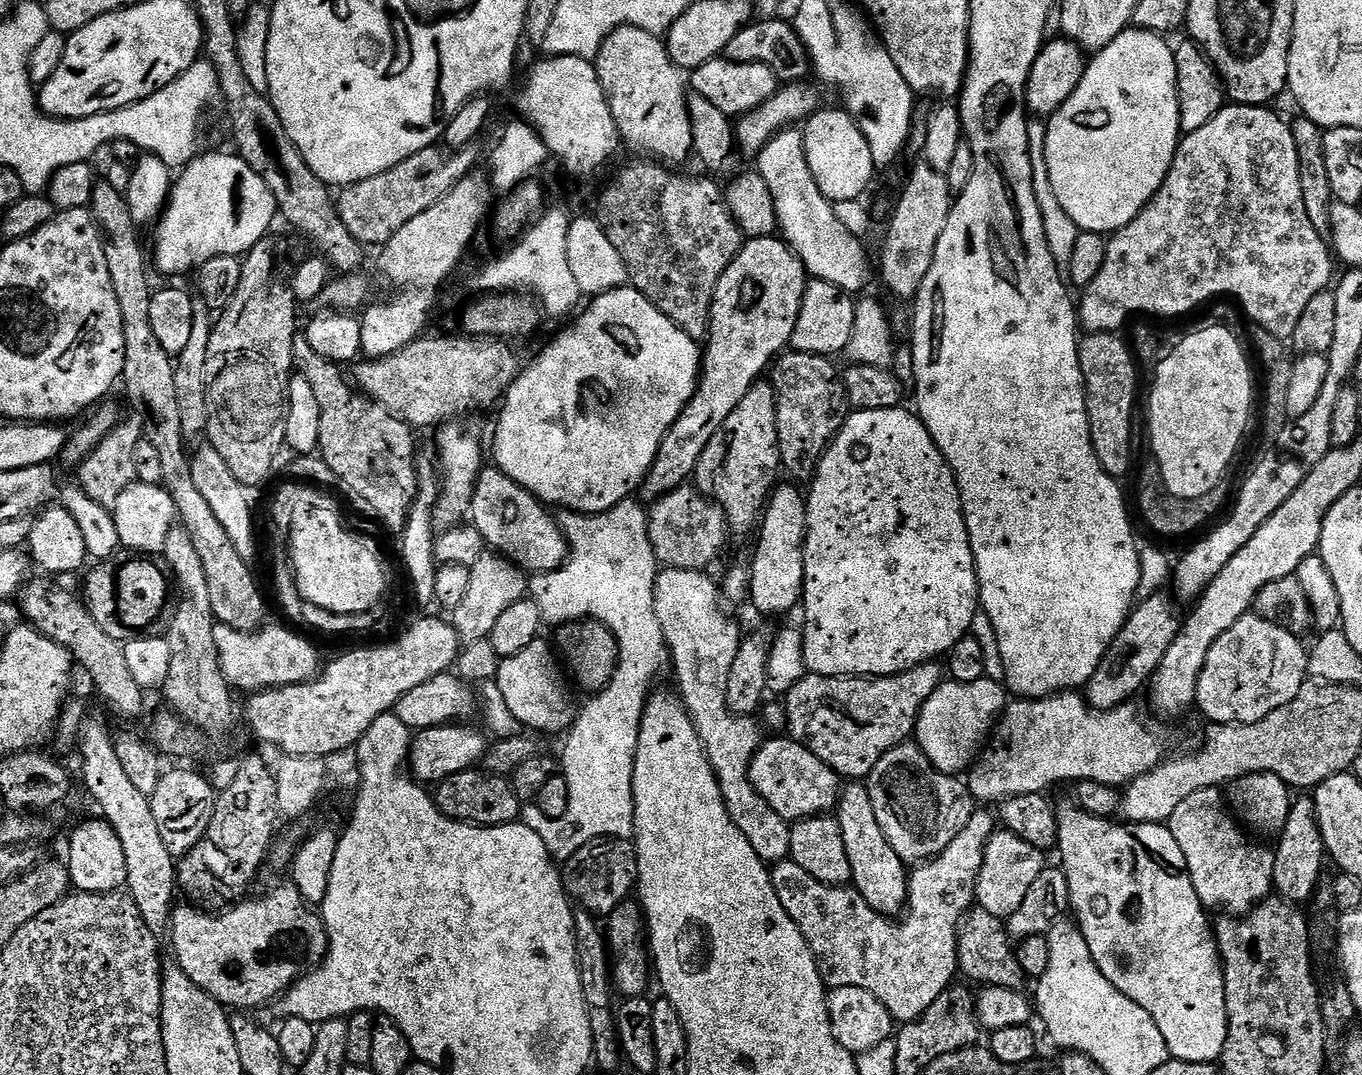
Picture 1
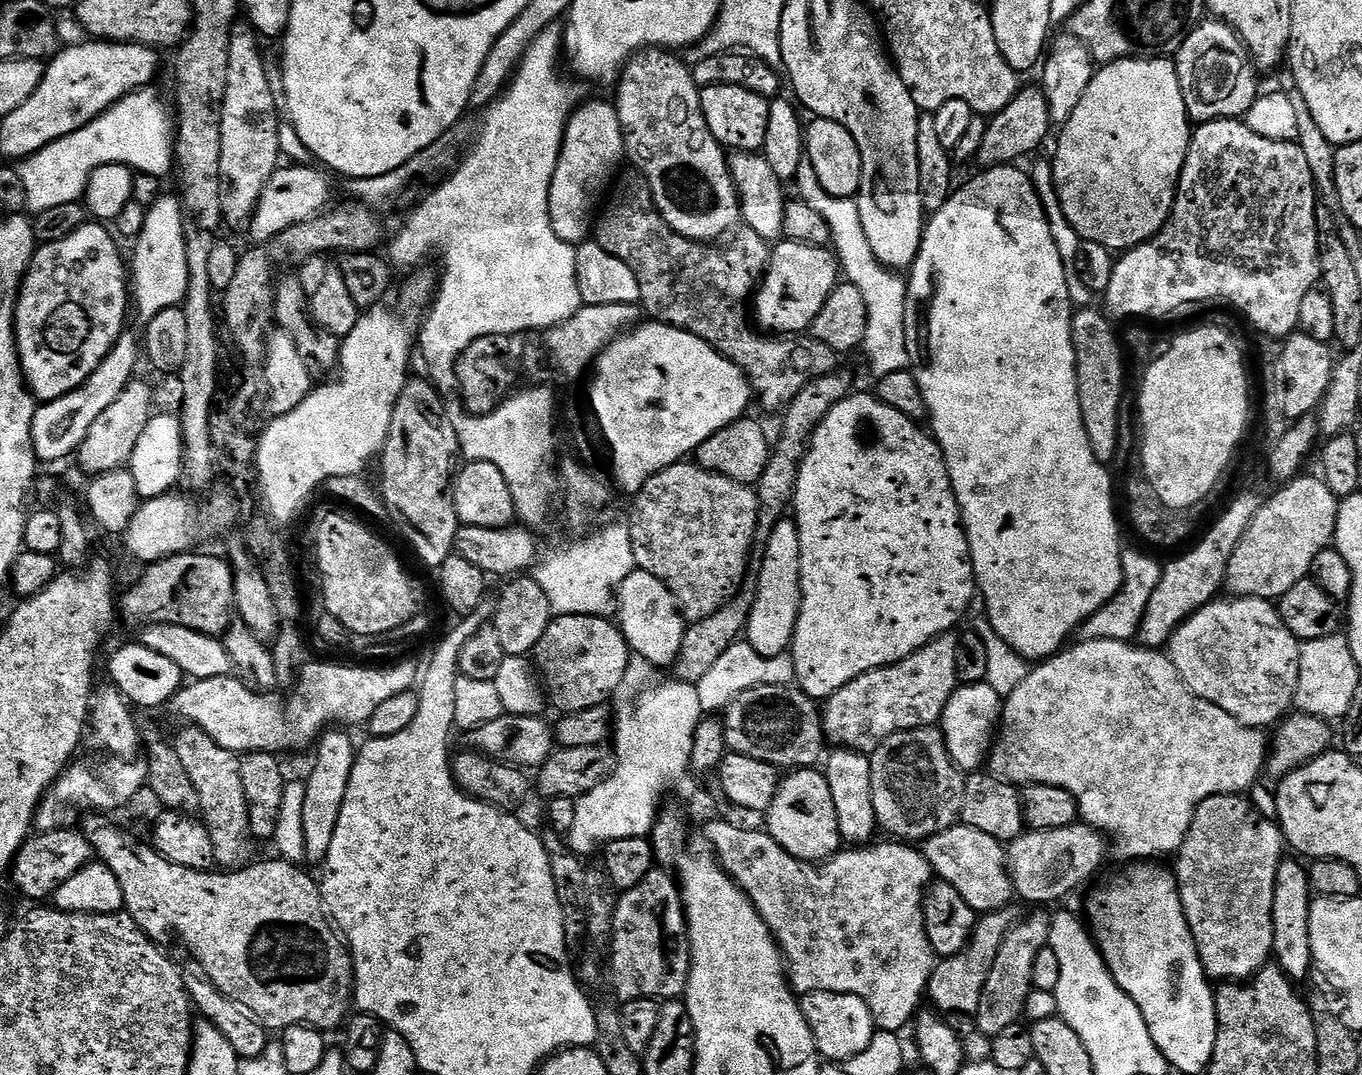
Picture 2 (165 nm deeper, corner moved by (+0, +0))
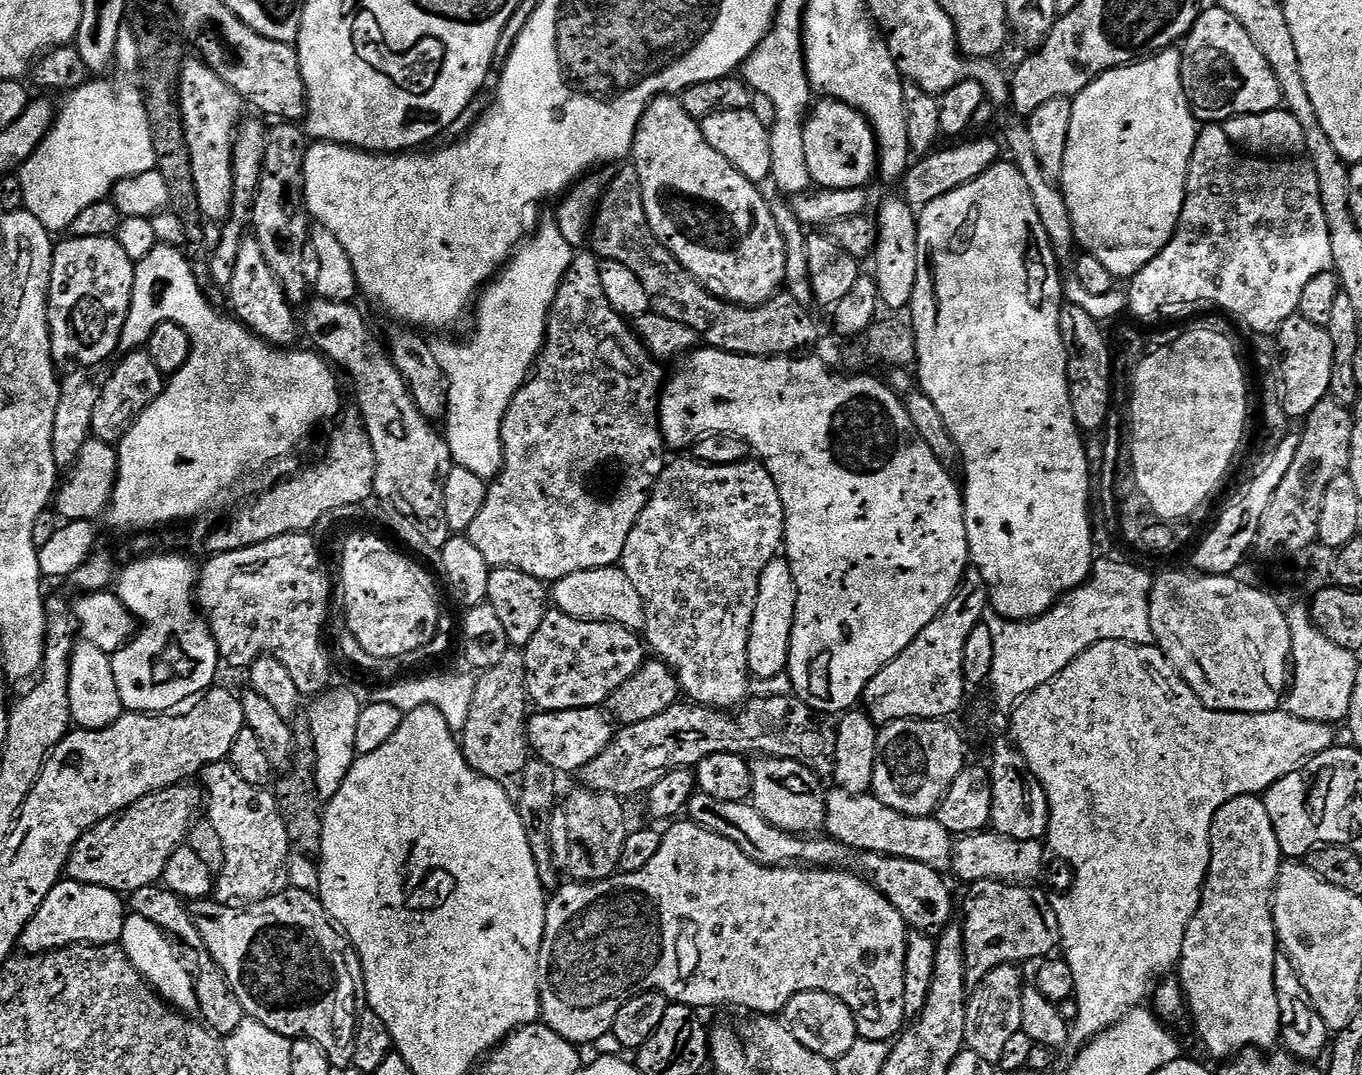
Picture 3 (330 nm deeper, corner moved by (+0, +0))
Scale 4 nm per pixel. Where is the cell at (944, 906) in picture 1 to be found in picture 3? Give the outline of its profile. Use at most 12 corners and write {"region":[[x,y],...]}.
{"region":[[687,818],[547,901],[540,1015],[577,1046],[643,992],[906,1024],[910,929],[855,871]]}

